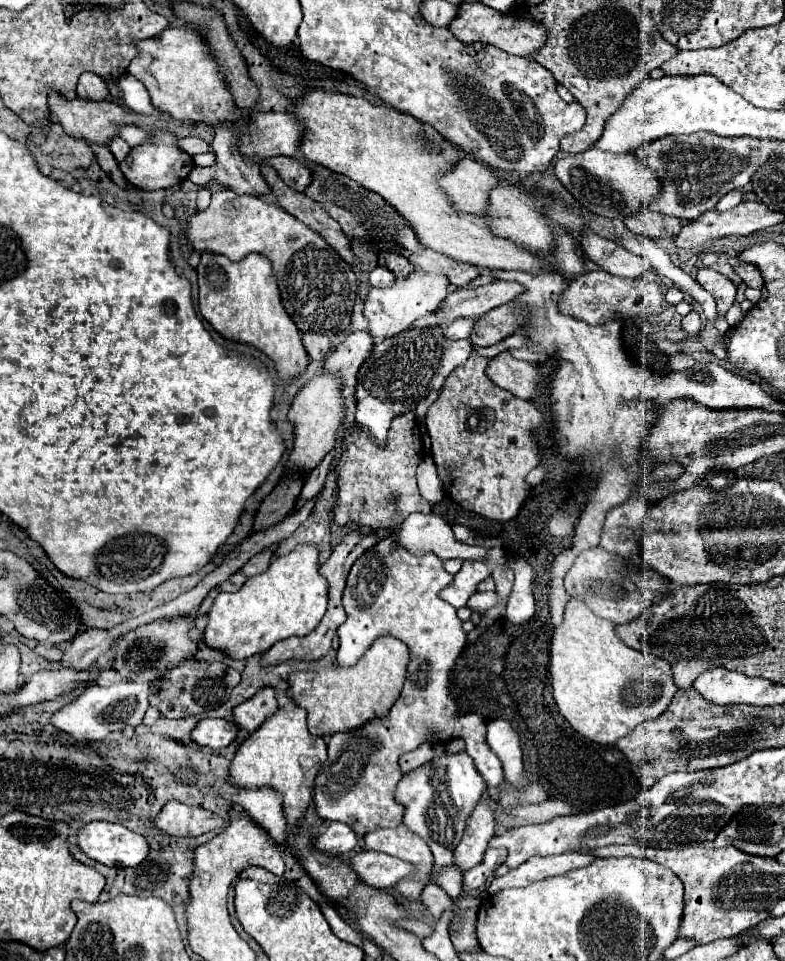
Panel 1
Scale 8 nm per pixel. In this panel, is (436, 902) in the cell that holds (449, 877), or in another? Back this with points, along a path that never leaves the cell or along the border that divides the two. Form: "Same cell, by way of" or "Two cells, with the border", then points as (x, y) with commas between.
Two cells, with the border (426, 884), (437, 884), (440, 887), (440, 890), (443, 890), (446, 893), (446, 896), (449, 896), (452, 900)

